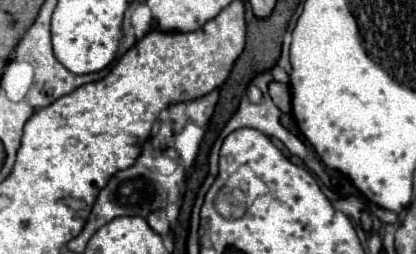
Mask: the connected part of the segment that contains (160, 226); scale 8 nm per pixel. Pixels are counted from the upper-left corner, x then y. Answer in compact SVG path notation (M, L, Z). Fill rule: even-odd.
M155 211L155 215L151 215L151 219L147 219L147 223L157 235L161 235L161 237L169 235L169 221L165 217L165 211Z

